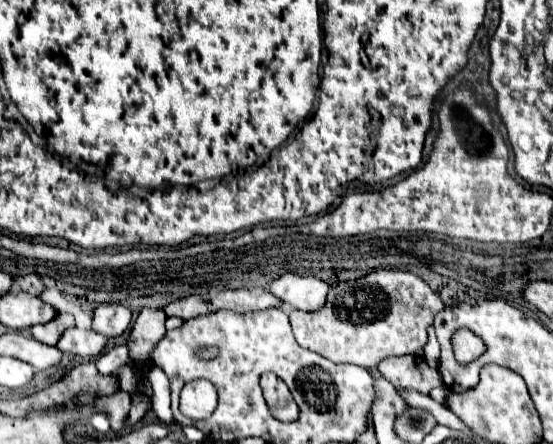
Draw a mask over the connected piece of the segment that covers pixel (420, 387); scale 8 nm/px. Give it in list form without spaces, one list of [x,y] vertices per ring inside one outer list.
[[[404,355],[404,357],[390,357],[378,365],[382,377],[386,377],[392,385],[416,389],[424,395],[430,393],[432,387],[440,387],[442,379],[438,371],[426,367],[422,355]]]

